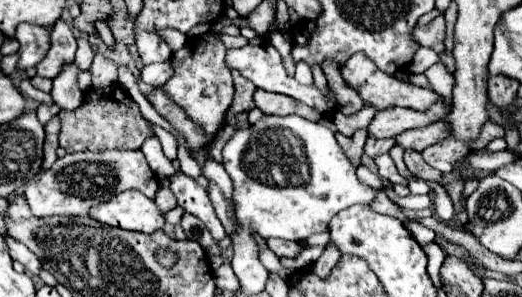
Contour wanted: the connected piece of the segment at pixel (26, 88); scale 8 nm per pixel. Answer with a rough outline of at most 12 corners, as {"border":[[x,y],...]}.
{"border":[[23,79],[19,88],[40,103],[54,103],[49,93],[33,87],[29,79]]}

